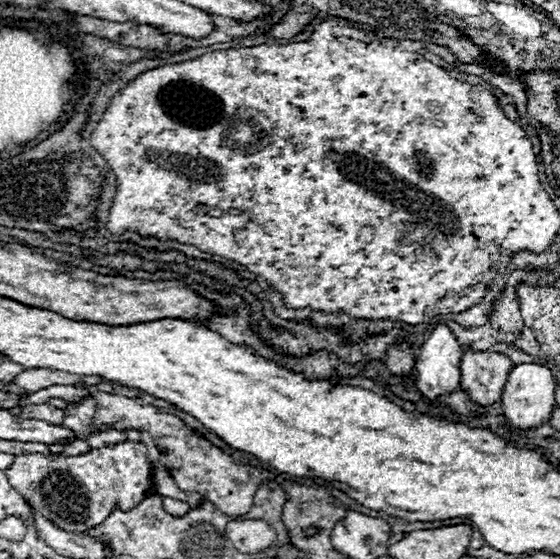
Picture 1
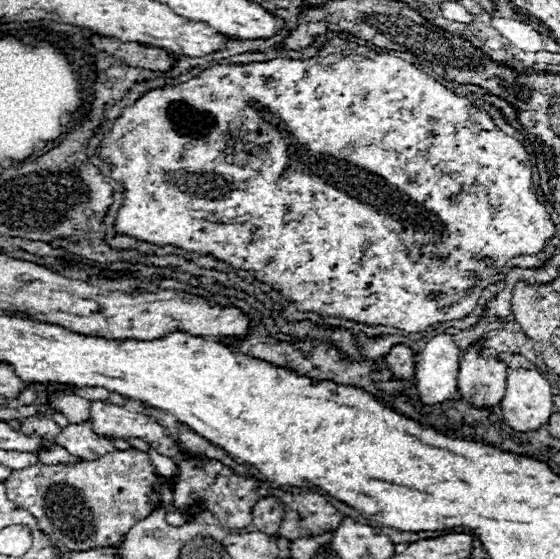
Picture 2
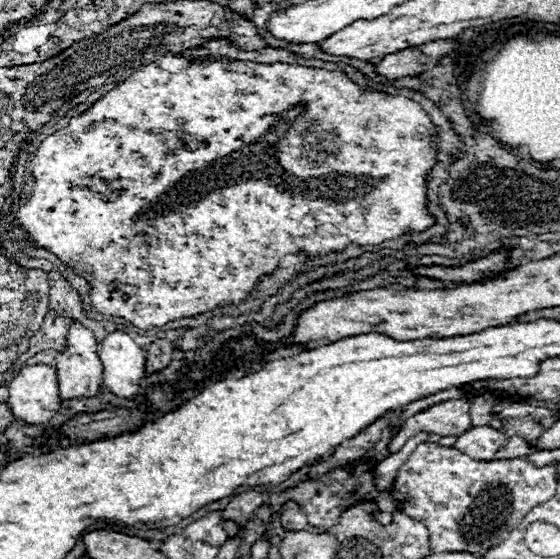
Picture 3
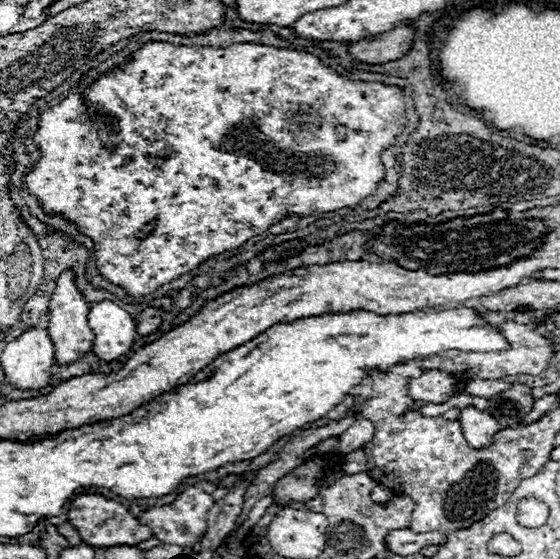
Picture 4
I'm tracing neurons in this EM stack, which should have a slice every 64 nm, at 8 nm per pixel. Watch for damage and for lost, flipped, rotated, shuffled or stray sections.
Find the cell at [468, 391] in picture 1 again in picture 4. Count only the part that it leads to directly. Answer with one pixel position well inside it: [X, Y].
[69, 330]

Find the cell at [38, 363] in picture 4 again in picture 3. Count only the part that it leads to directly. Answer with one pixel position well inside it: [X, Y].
[34, 398]

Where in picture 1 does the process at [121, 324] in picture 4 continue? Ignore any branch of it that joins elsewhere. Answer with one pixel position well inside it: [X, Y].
[436, 371]

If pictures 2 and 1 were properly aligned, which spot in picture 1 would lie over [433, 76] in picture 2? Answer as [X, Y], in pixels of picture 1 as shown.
[435, 64]

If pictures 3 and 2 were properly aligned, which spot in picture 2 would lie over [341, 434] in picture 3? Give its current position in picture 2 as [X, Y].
[218, 434]

